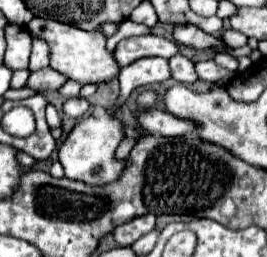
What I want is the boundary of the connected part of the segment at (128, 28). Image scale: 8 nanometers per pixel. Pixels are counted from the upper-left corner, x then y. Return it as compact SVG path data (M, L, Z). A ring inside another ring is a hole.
M123 20L123 22L119 24L117 32L115 32L113 36L109 36L109 38L107 38L107 48L109 48L109 50L113 50L113 48L117 46L117 42L119 42L119 40L129 38L129 36L135 36L135 34L147 34L147 32L151 32L147 26L137 24L137 22L131 22L131 20Z

